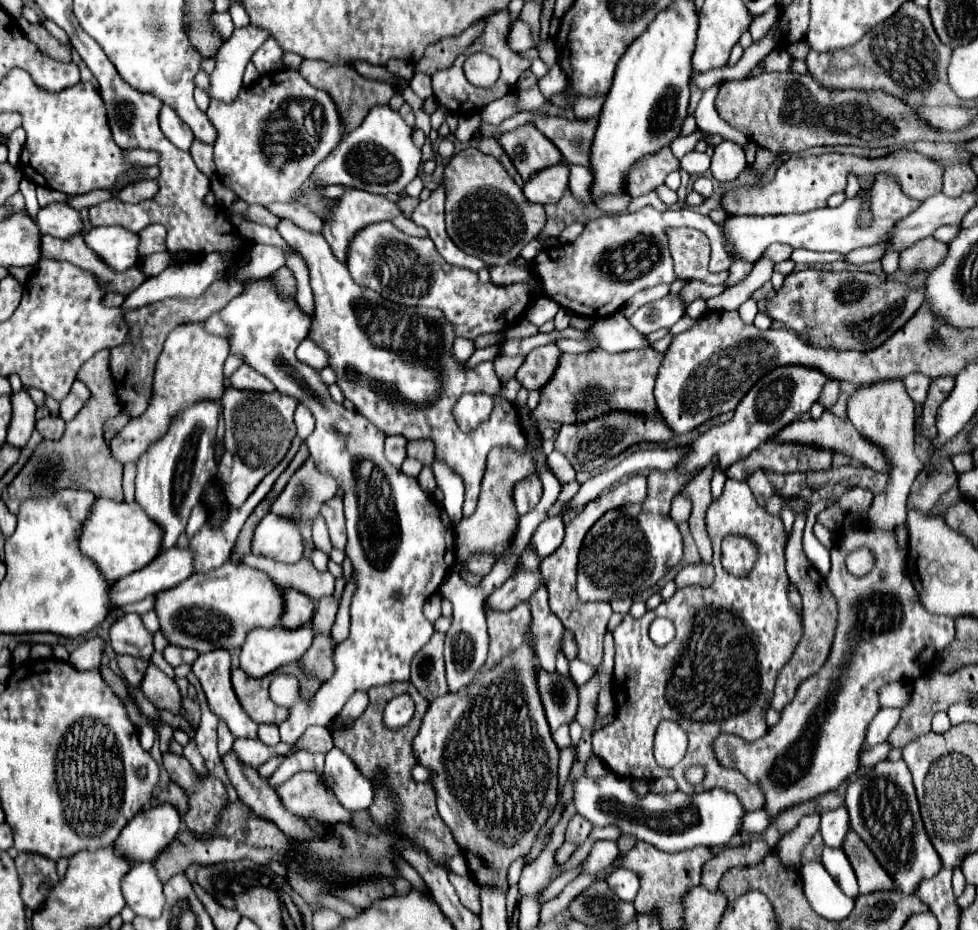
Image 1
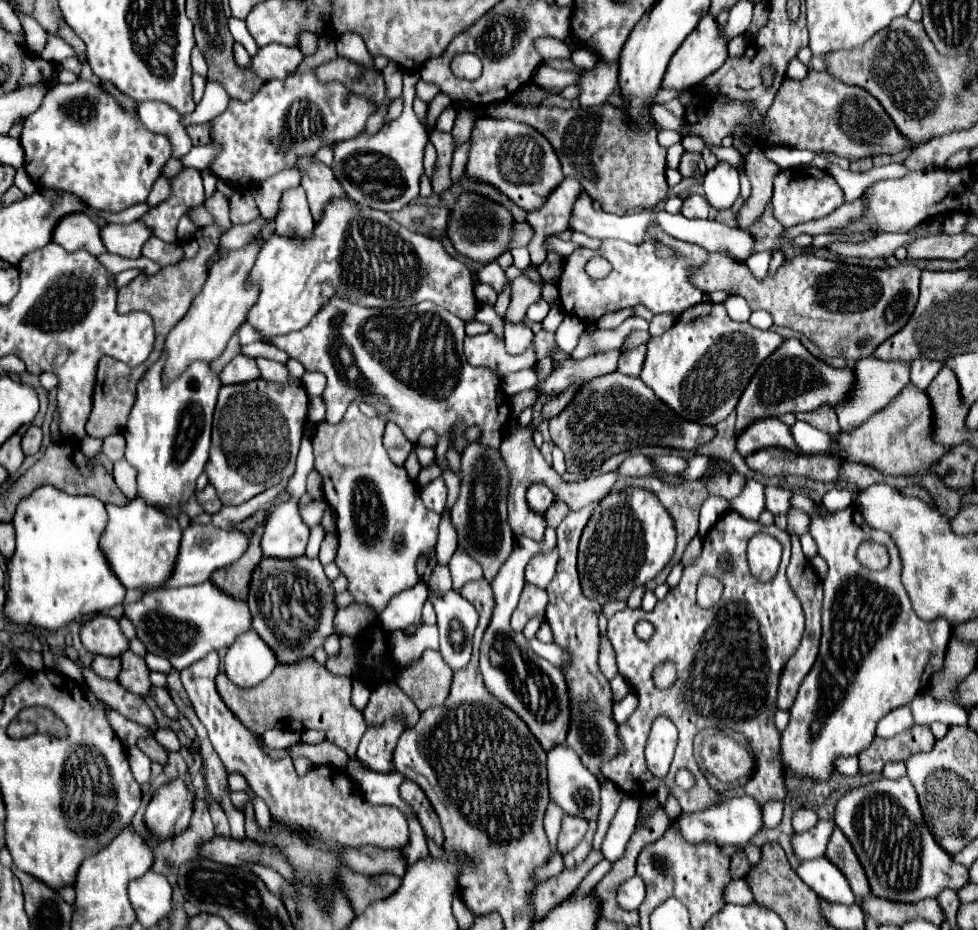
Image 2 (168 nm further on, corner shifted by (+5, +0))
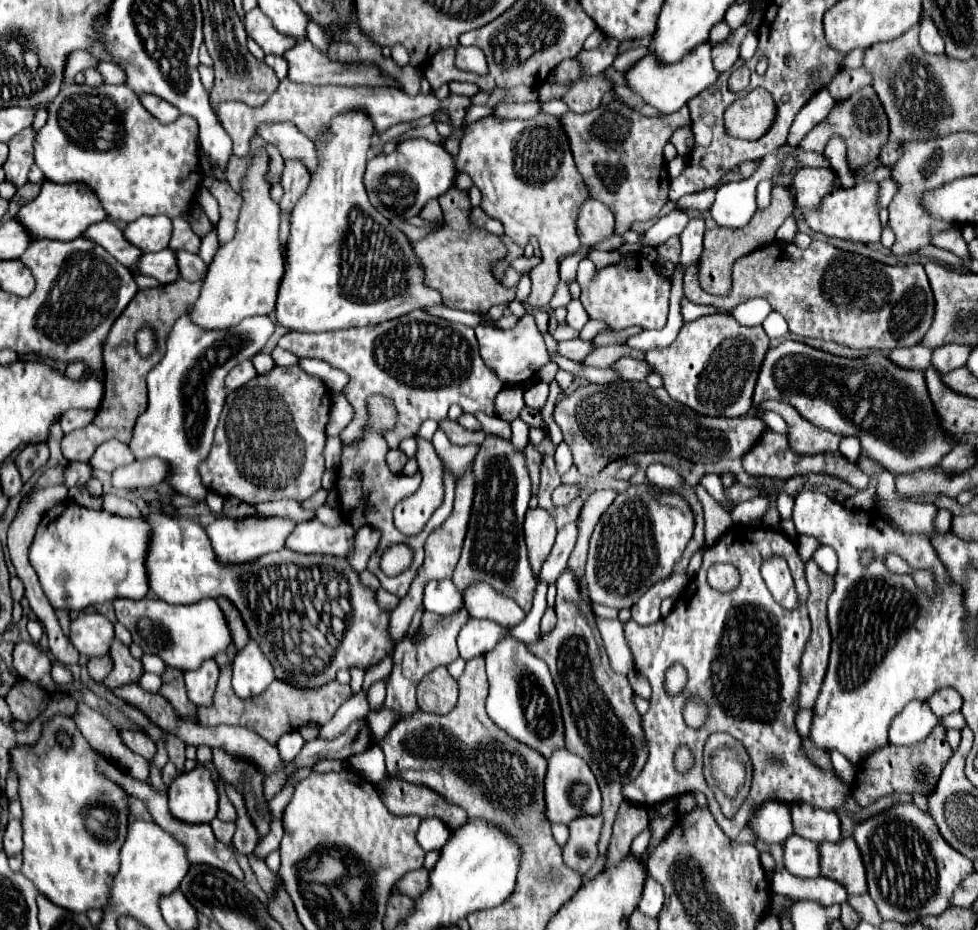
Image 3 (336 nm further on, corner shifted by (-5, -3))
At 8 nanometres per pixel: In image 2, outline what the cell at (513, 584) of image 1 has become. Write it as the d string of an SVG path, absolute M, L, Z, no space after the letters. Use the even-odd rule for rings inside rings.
M558 548L550 550L550 552L540 552L526 566L526 582L534 584L538 588L546 588L556 572L556 564L558 564Z

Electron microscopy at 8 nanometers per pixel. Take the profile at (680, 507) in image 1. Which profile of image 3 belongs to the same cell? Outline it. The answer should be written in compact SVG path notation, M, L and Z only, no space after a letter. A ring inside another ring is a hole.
M784 341L768 351L754 389L756 409L768 399L788 399L816 427L844 437L856 435L862 451L892 473L930 469L954 447L954 441L942 435L942 427L936 431L924 373L900 371L876 351L864 359L844 359L800 341Z

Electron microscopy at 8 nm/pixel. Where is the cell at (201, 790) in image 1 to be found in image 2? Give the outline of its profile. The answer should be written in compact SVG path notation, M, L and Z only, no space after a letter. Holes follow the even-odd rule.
M140 738L138 742L136 742L136 746L150 758L150 760L156 760L156 762L160 762L160 764L166 764L166 750L154 740L154 738Z

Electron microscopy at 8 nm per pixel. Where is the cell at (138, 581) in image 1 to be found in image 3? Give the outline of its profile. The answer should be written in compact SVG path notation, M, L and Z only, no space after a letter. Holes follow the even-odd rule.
M266 517L266 519L248 519L244 523L236 523L232 519L216 519L212 525L206 527L208 539L212 543L212 549L216 553L216 561L220 565L236 565L236 563L250 563L256 561L258 557L270 553L270 551L280 551L284 547L286 537L290 535L294 527L294 521L284 519L284 517Z

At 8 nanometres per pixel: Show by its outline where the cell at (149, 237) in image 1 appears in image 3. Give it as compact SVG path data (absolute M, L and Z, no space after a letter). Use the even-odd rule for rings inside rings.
M174 251L176 253L176 261L178 261L178 269L180 269L180 277L188 279L188 281L196 281L202 279L208 271L208 267L204 267L206 263L190 251Z

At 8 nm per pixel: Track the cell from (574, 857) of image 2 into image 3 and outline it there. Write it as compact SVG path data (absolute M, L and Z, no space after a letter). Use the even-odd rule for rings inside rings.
M566 569L556 581L556 615L558 623L550 635L542 635L540 643L528 645L534 655L540 655L556 679L556 689L560 695L564 725L566 725L566 749L580 755L592 769L602 791L602 817L604 827L598 841L598 859L604 857L612 823L616 819L618 807L624 801L620 787L634 779L646 759L648 747L644 743L644 733L640 733L640 713L632 703L632 687L624 675L616 675L608 667L608 657L600 645L596 627L584 613L594 613L592 603L582 597L582 583L572 569Z

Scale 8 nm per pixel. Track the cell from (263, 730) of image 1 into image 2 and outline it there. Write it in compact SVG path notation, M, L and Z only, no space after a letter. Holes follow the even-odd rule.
M266 730L262 734L262 740L266 742L266 746L270 748L288 748L292 744L296 744L300 740L300 734L298 732L284 732L284 730Z

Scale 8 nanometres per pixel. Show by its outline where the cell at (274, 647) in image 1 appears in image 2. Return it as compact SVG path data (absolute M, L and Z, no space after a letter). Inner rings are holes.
M244 632L228 648L224 658L224 672L238 688L252 688L270 676L278 666L274 652L262 642L256 632Z

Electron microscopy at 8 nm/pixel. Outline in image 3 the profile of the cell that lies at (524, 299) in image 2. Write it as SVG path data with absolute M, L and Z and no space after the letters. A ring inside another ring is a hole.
M540 113L534 119L484 117L464 129L456 167L468 173L482 193L480 207L504 225L504 233L526 245L528 237L540 241L542 265L532 269L532 291L526 297L530 307L546 307L560 281L560 259L580 249L576 235L576 211L588 199L588 189L574 165L568 139L560 121Z

